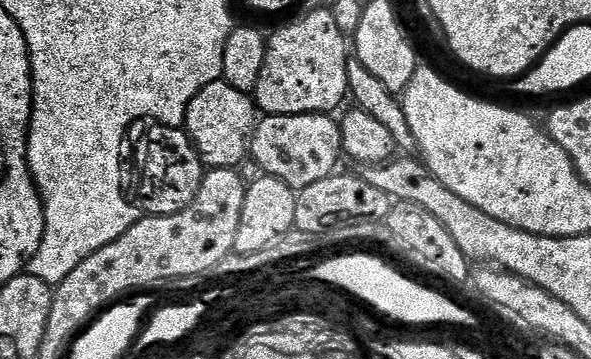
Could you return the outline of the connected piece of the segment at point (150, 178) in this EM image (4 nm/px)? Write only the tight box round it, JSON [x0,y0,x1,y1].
[136,125,204,215]

